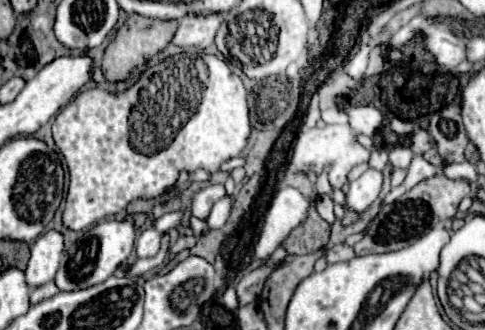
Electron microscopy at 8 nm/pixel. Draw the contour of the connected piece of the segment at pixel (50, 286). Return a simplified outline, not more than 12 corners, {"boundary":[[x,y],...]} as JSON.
{"boundary":[[54,281],[36,287],[30,303],[36,305],[42,299],[56,295],[60,289]]}

